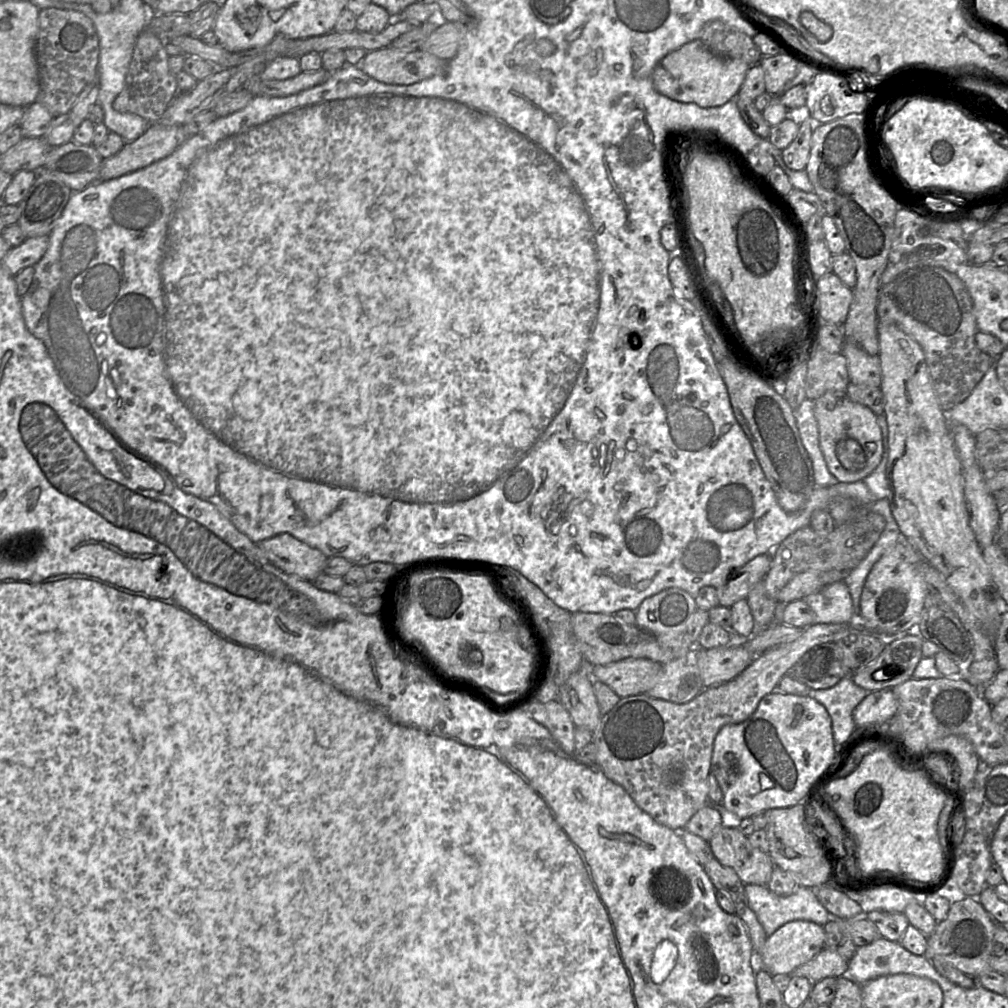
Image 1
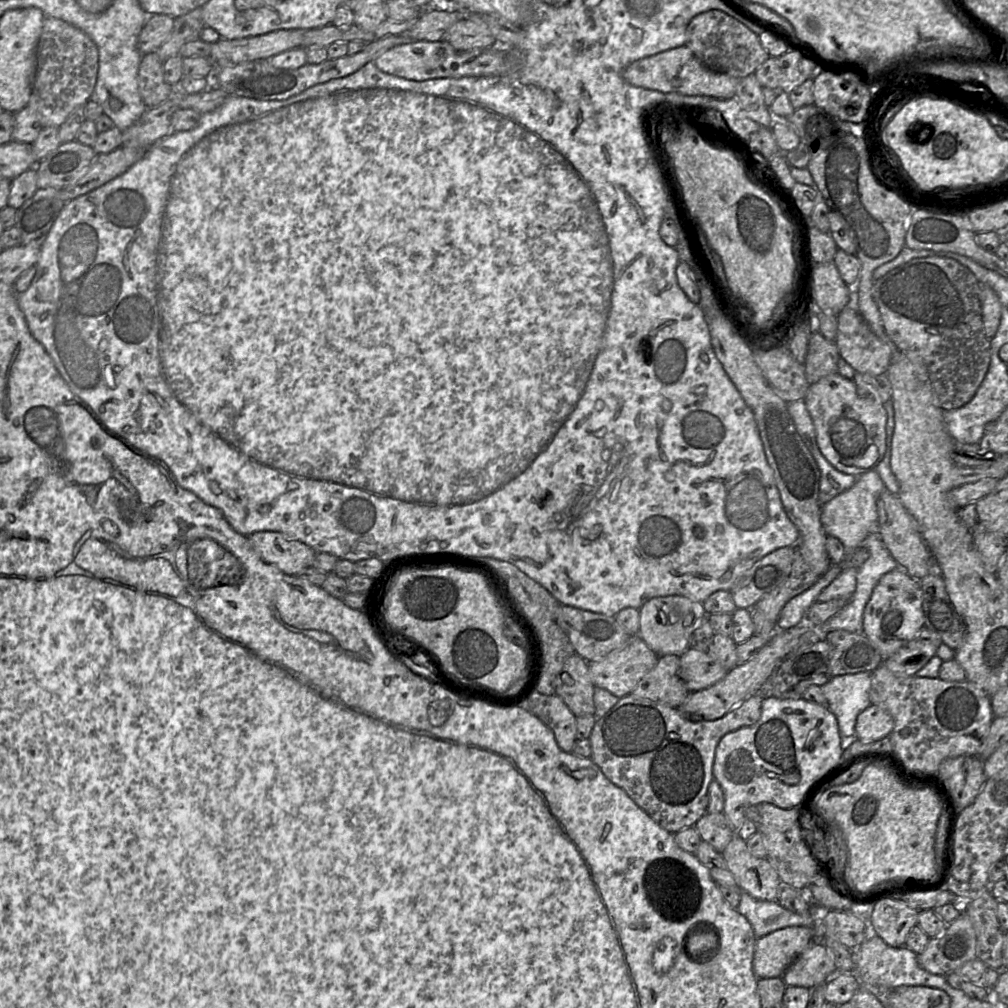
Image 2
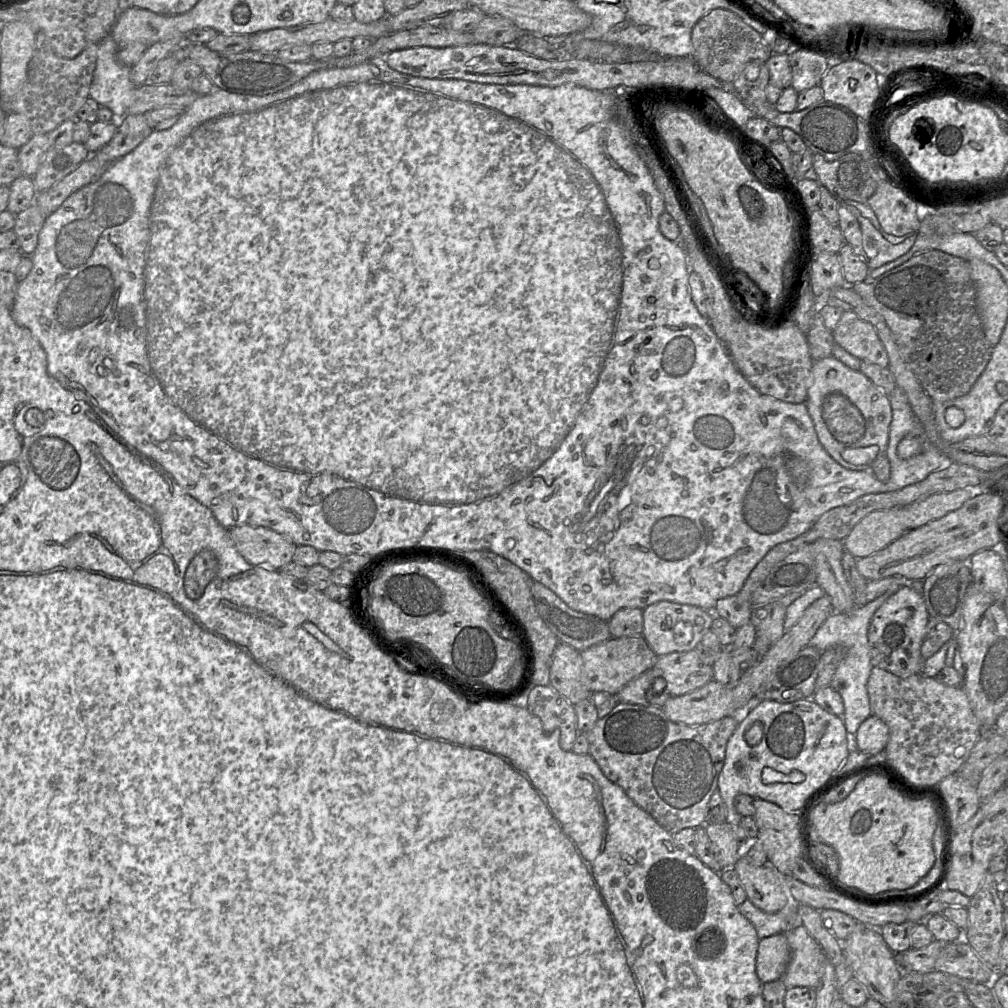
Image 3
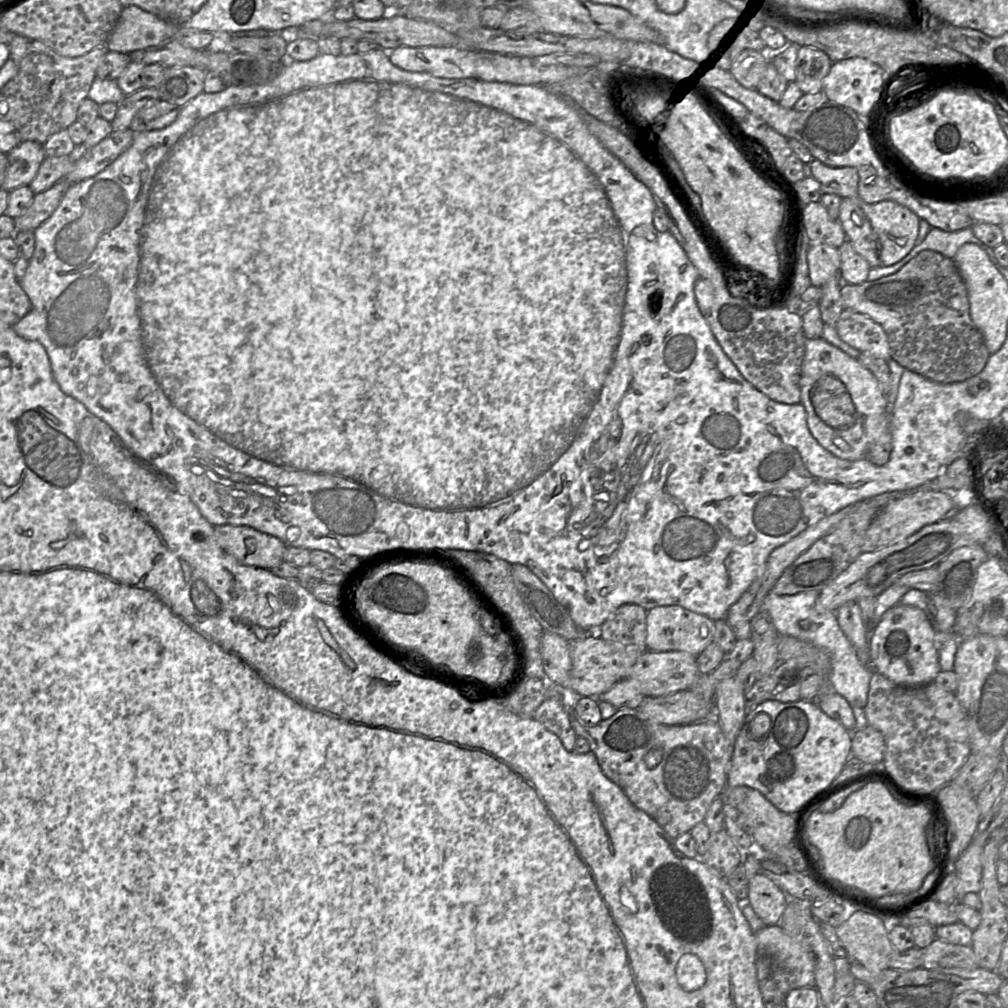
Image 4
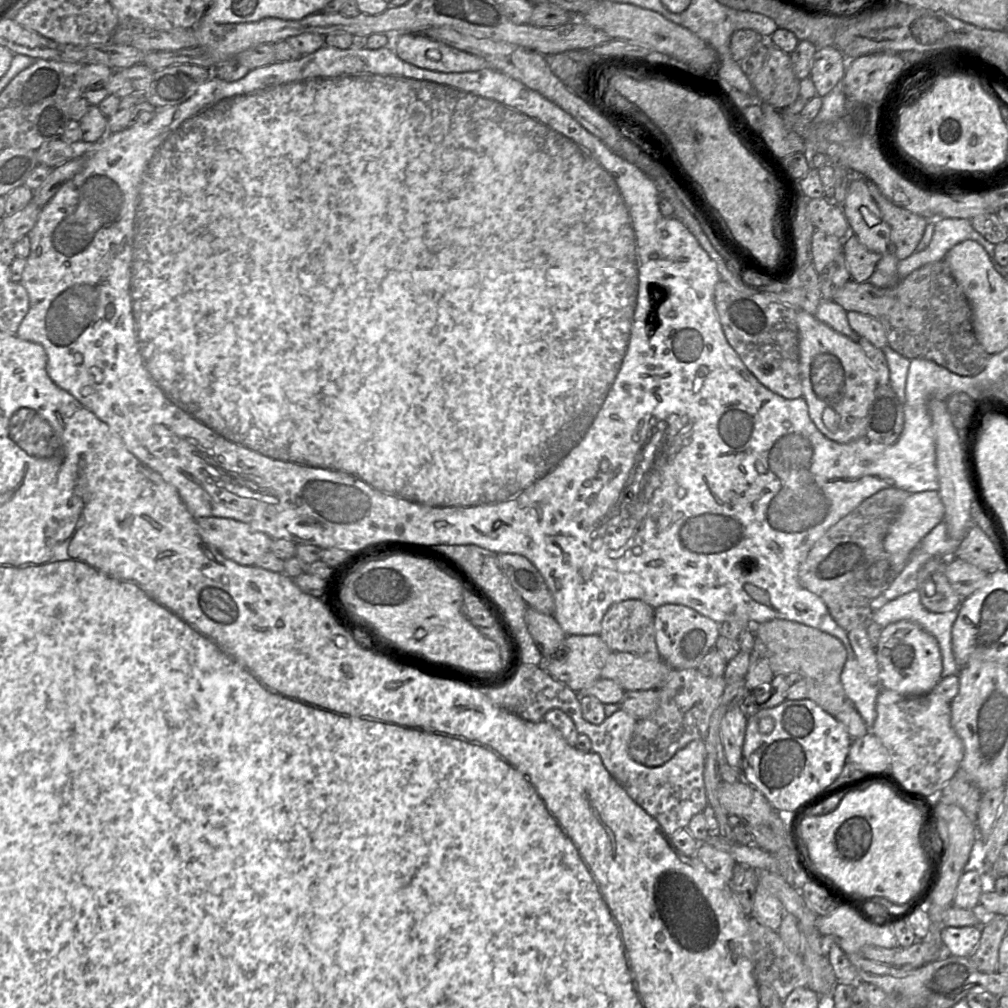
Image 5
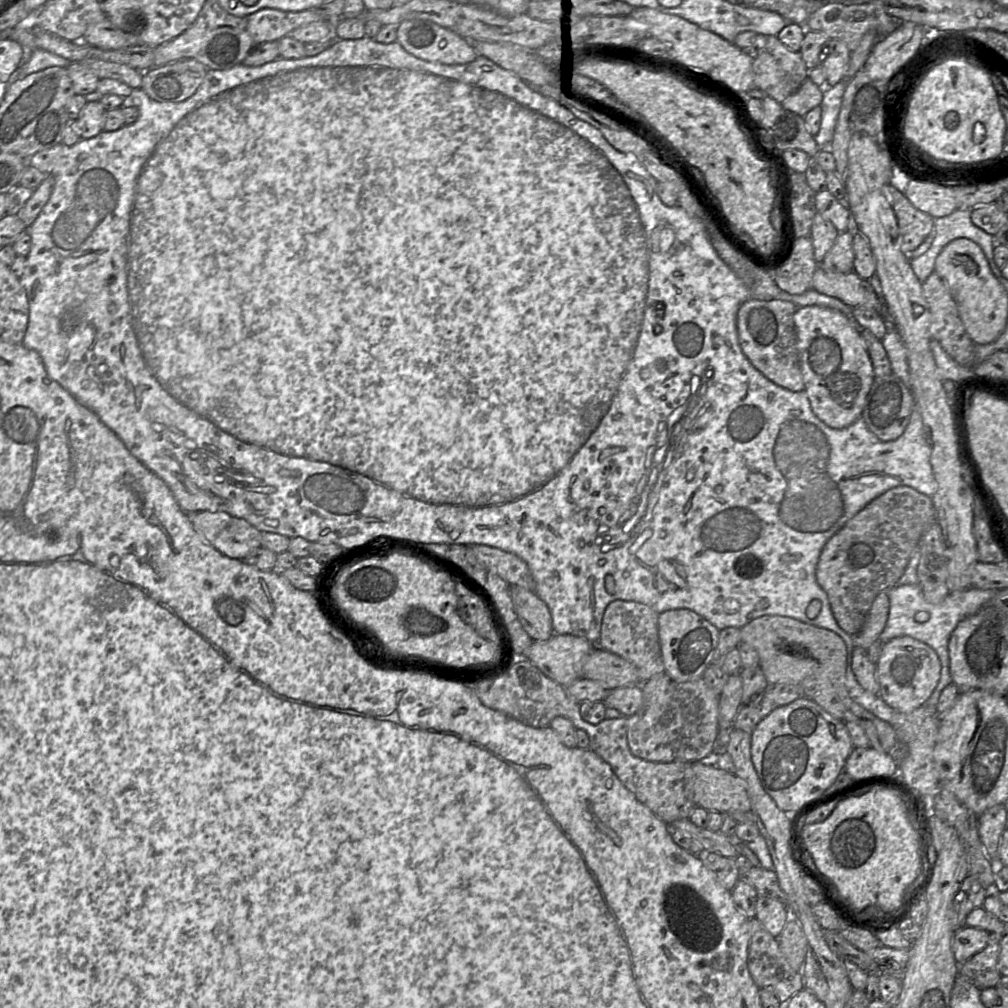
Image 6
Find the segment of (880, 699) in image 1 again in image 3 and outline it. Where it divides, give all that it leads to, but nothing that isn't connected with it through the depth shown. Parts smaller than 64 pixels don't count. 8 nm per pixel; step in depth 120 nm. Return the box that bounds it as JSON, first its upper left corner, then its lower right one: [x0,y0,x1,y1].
[856,714,889,754]

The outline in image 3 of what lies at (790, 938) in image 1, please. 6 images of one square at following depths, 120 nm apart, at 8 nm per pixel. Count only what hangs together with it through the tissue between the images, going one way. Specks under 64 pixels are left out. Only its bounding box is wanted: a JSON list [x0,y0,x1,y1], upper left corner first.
[756,933,791,983]

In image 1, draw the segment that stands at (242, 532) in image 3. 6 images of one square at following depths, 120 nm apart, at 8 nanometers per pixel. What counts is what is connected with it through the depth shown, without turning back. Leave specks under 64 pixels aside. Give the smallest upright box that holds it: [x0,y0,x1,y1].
[256,534,328,581]

